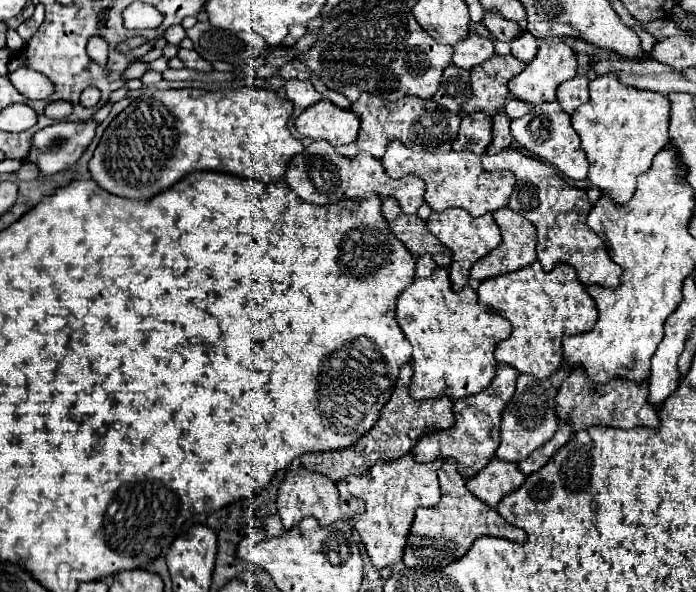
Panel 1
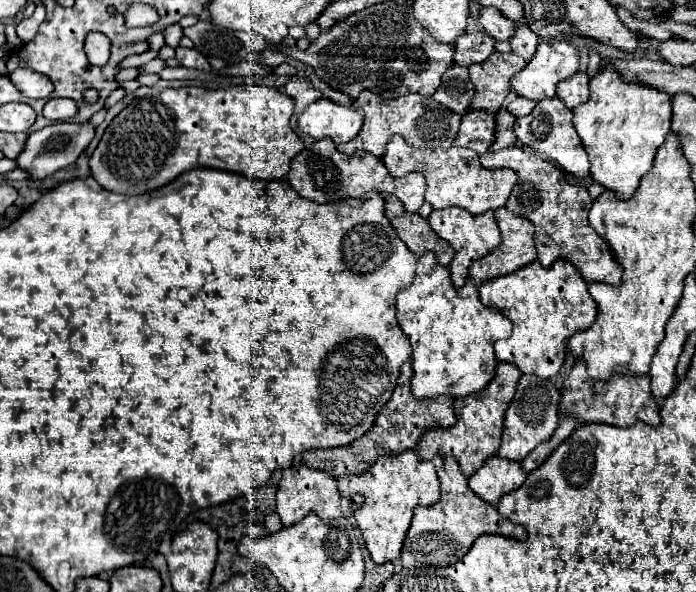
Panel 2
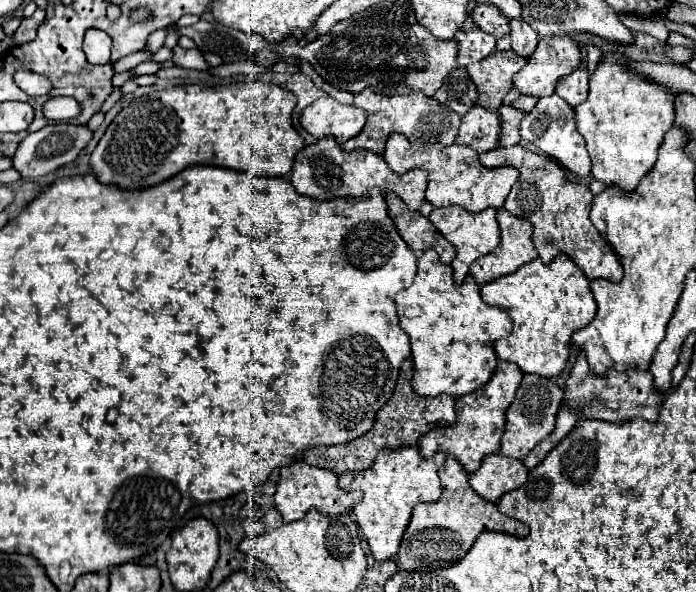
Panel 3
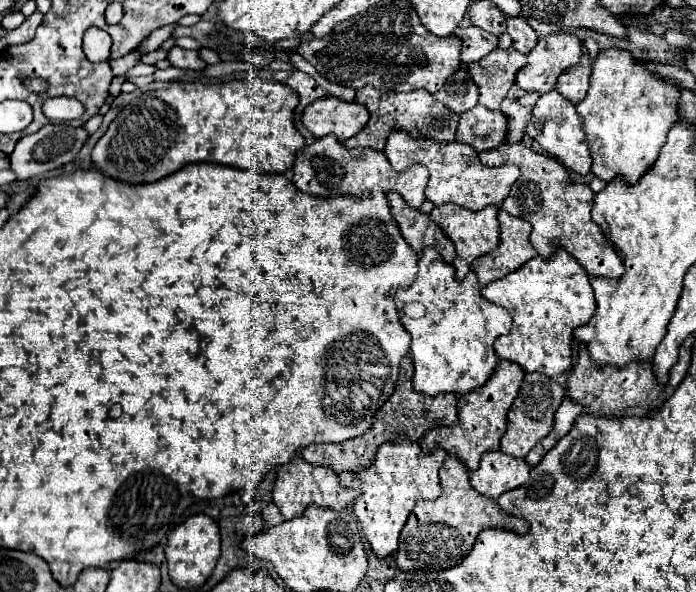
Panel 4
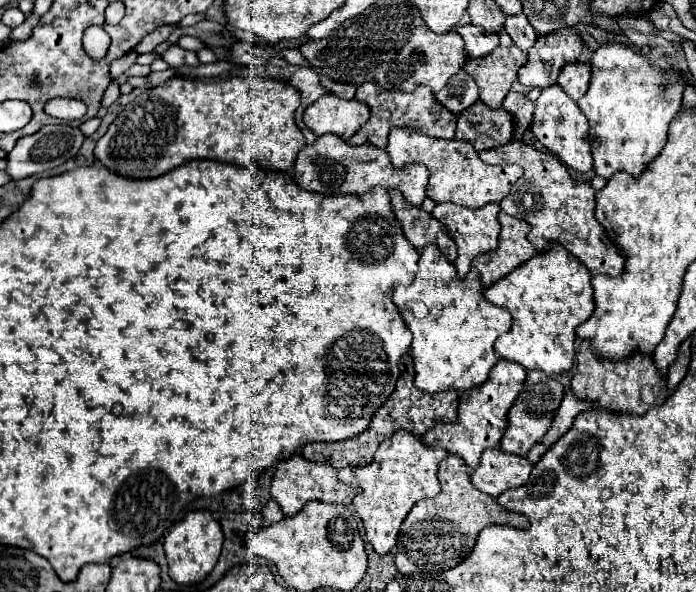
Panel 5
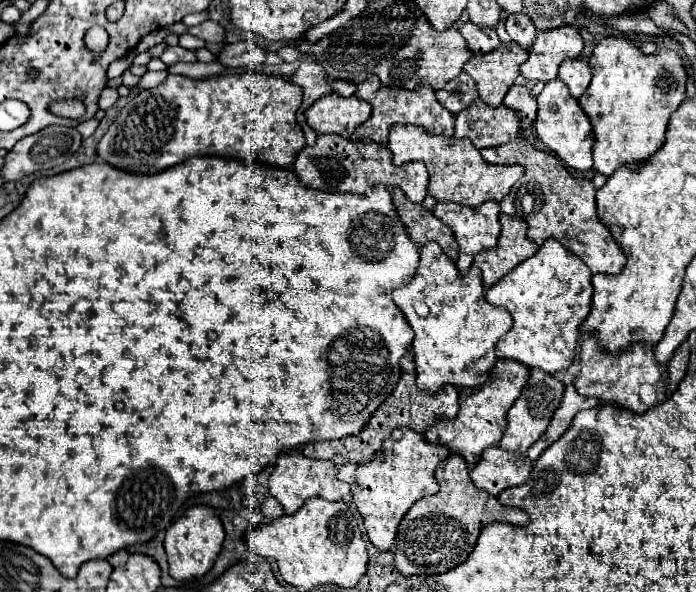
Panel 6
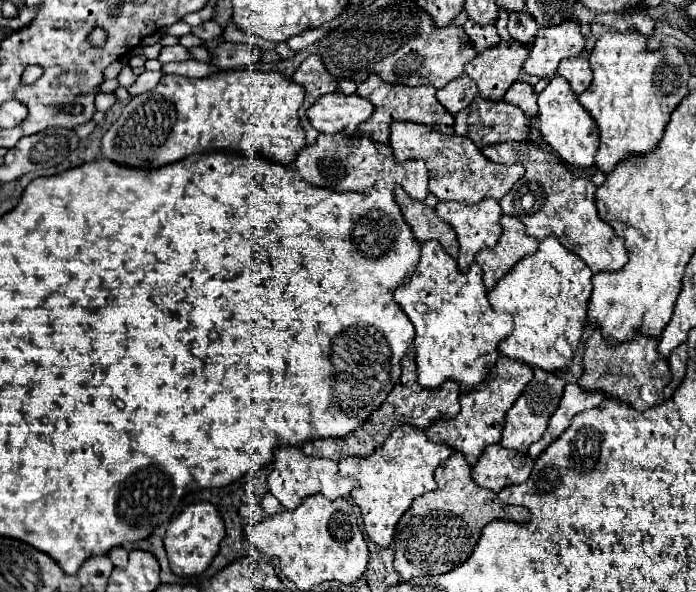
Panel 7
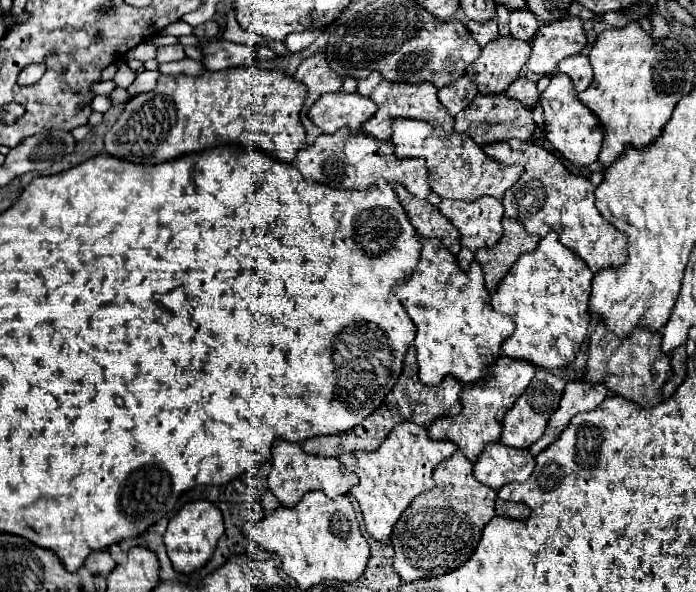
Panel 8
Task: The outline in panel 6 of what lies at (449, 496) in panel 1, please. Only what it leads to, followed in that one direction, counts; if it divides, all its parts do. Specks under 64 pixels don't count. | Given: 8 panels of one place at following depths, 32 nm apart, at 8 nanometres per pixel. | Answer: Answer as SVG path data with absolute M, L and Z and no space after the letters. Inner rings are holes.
M450 454L446 460L440 462L436 480L440 484L440 492L418 500L404 516L404 522L400 522L394 566L402 576L434 574L438 572L440 560L450 560L456 564L464 562L474 550L480 530L488 524L506 522L514 526L528 526L530 522L528 514L524 514L522 510L506 508L498 502L496 496L478 490L470 480L468 464L458 454Z

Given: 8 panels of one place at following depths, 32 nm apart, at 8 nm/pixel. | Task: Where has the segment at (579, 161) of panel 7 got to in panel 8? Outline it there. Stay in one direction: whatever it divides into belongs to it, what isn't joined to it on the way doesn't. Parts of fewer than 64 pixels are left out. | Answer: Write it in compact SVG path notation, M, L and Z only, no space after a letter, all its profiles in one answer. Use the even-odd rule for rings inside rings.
M554 74L548 88L540 94L540 106L544 110L544 134L546 140L572 164L590 166L596 162L596 154L600 152L602 130L592 112L578 100L576 90L562 74Z

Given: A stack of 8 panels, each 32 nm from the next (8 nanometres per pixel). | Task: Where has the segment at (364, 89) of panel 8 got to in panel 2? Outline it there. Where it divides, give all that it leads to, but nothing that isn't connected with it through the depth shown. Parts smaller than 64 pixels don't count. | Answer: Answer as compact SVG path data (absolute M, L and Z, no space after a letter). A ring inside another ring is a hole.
M370 90L360 92L358 100L354 100L354 108L364 112L364 126L360 130L360 134L348 142L348 144L340 144L338 150L342 154L354 154L356 150L364 150L368 154L374 154L378 158L382 158L386 144L390 142L390 138L394 134L402 136L410 146L414 148L428 148L428 150L448 150L458 134L460 128L460 116L450 112L444 114L442 108L428 108L426 104L430 104L428 100L420 98L418 94L408 94L404 98L396 98L396 100L380 100L380 96L372 94Z

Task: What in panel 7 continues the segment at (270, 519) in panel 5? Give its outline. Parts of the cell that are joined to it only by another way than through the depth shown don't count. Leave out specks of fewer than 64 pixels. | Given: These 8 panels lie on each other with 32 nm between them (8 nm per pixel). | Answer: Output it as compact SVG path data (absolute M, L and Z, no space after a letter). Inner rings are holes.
M268 492L268 494L264 496L264 500L262 500L262 510L266 512L266 516L274 516L274 514L280 514L280 512L284 510L284 506Z

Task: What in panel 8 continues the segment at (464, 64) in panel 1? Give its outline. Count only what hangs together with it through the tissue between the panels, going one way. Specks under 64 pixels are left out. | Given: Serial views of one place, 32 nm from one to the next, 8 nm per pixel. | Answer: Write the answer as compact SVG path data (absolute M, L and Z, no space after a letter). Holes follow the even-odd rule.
M468 20L468 22L466 22L466 30L468 30L468 32L472 34L472 38L480 44L480 48L484 48L488 42L496 40L496 36L498 36L498 26L496 26L496 20L486 22L486 24Z

